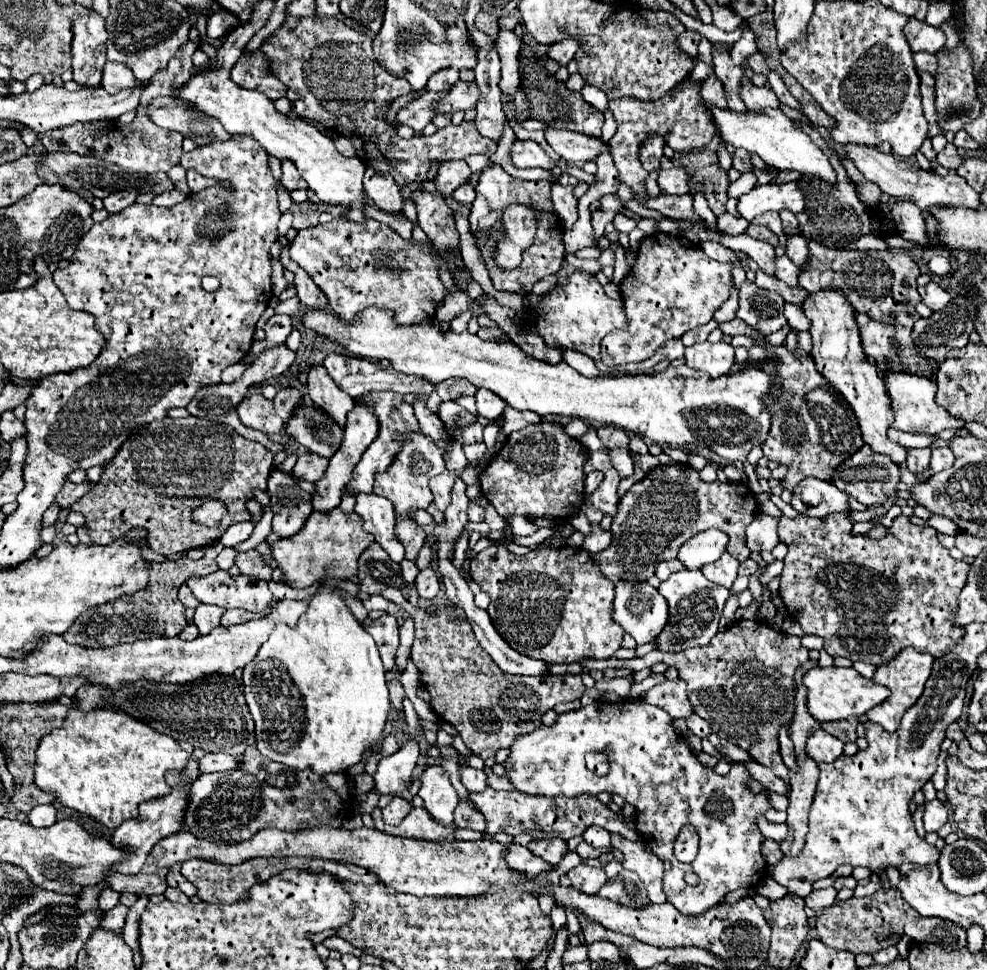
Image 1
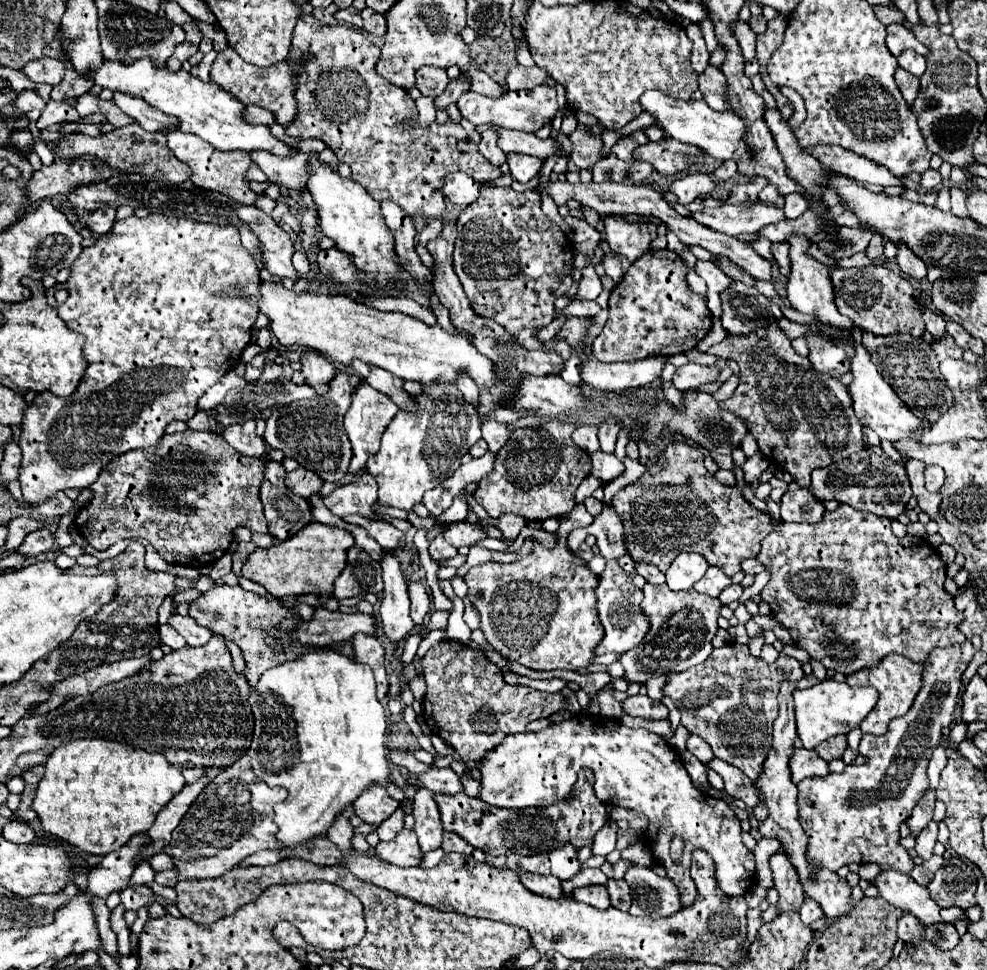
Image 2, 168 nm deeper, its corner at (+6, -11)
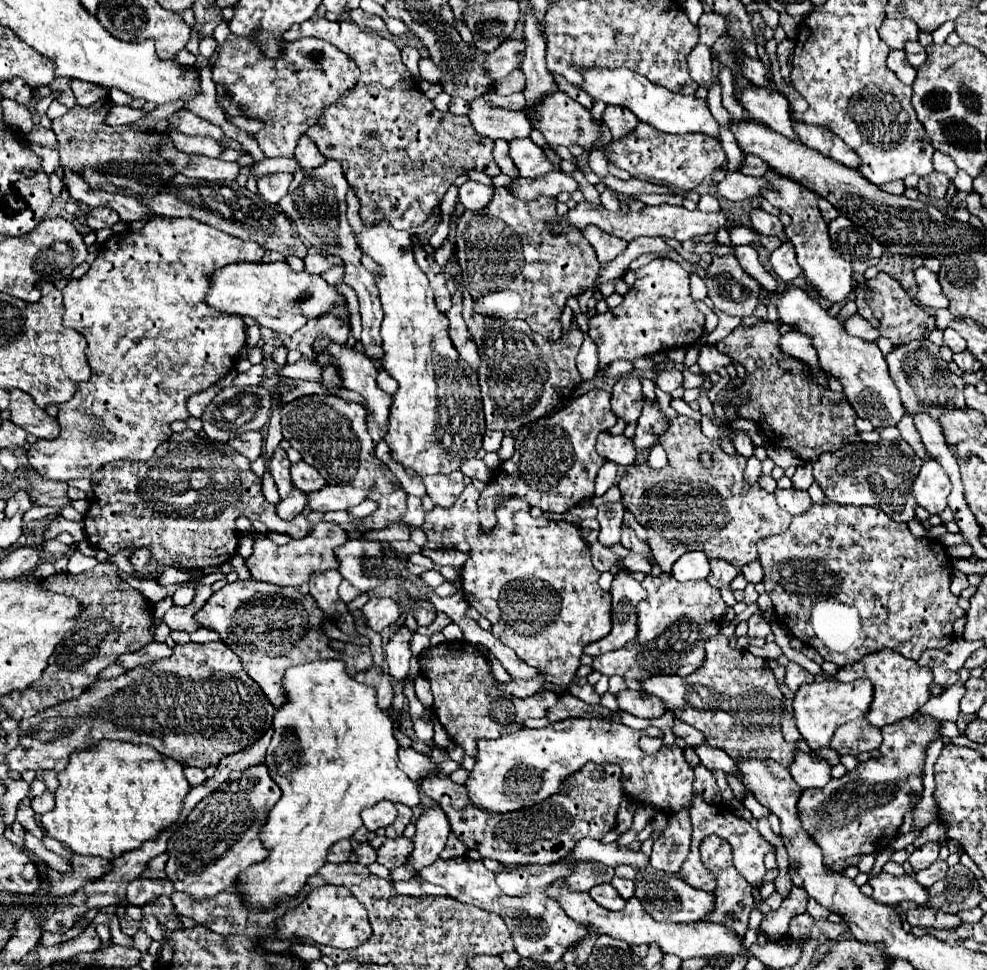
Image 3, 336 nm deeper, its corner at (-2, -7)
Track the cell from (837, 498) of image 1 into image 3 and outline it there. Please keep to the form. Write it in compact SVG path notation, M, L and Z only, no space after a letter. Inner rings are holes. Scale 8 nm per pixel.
M789 488L789 490L775 490L775 500L779 502L779 506L783 510L787 510L789 514L797 516L797 514L803 514L811 508L811 498L805 490L795 490L795 488Z

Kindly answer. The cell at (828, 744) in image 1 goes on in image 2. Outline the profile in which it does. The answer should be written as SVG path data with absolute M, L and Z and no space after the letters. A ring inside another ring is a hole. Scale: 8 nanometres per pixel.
M795 748L791 756L791 780L799 784L803 778L809 776L827 776L829 774L829 764L815 752L807 748Z

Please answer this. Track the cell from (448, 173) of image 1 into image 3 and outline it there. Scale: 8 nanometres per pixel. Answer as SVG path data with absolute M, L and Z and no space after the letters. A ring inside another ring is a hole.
M467 180L463 186L459 186L459 202L467 210L483 210L483 206L487 206L491 202L493 192L495 192L495 188L489 184Z

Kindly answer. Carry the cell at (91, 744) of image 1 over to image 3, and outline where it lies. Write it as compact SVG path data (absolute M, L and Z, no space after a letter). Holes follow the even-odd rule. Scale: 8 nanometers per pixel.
M103 740L85 752L75 752L69 766L59 772L55 808L41 816L41 828L75 854L115 860L177 824L189 790L177 760L151 746Z

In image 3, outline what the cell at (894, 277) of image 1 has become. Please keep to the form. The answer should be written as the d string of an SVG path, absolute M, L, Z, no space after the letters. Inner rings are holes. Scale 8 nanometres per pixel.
M877 274L873 280L865 280L857 288L857 312L879 330L881 336L889 338L893 344L911 342L917 338L927 338L931 330L935 328L935 318L919 308L919 304L909 298L909 294L899 286L897 280L893 280L887 274Z

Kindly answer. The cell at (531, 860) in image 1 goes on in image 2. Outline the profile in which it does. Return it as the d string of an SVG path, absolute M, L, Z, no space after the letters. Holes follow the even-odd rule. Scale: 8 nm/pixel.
M519 874L519 880L523 882L523 886L535 894L541 896L551 896L551 898L559 898L563 896L561 890L561 880L555 876L543 876L543 874Z

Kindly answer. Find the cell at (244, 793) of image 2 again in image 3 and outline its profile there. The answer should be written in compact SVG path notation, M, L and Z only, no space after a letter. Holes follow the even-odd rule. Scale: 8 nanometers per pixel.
M265 764L259 766L251 766L245 768L241 772L231 772L231 784L221 784L217 790L213 790L207 798L203 798L185 818L185 822L181 822L169 842L167 842L167 878L173 882L175 892L187 892L191 898L195 900L203 900L209 896L219 894L221 890L231 890L231 884L253 864L261 862L267 852L263 850L261 840L257 838L257 830L263 828L267 814L271 812L271 808L275 806L275 802L281 798L281 790L279 786L273 782L273 778L267 772Z

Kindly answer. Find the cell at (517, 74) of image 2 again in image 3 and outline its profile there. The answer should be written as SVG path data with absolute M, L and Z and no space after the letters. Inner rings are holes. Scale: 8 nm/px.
M513 70L509 76L505 76L503 80L493 82L493 90L501 96L513 94L513 92L523 92L525 90L525 82L523 82L523 72L521 70Z

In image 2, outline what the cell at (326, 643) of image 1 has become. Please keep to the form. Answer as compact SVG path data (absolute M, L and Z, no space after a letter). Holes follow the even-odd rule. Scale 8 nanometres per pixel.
M321 646L321 648L315 648L315 652L305 652L301 654L299 658L295 660L287 660L267 672L261 674L259 682L255 688L251 688L249 692L249 706L253 710L253 720L255 720L255 728L253 728L253 742L247 750L247 756L251 758L251 764L253 764L253 770L255 774L267 782L269 786L283 786L287 788L289 796L285 802L277 804L275 806L275 824L279 826L279 832L277 832L277 838L279 842L283 842L285 848L293 848L301 842L307 842L315 836L319 836L321 832L327 832L327 828L333 824L335 816L339 816L343 812L343 808L351 802L355 802L355 798L371 784L371 782L379 782L383 786L387 786L389 794L395 798L395 800L403 800L405 794L401 788L397 788L391 780L389 780L389 766L387 766L387 748L385 748L385 734L387 734L387 722L385 722L385 708L383 704L377 700L377 694L375 694L375 678L371 674L371 668L363 662L359 662L357 658L349 658L341 652L337 652L335 648L327 648L327 646Z

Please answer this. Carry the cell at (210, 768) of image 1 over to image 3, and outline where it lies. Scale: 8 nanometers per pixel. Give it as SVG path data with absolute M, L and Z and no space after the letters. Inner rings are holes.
M185 768L185 778L187 778L187 782L191 786L199 786L199 784L203 784L207 780L207 776L205 776L205 772L201 768Z

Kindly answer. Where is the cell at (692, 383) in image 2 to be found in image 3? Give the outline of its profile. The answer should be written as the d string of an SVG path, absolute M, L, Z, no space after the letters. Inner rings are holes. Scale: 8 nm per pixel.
M671 368L671 370L661 370L661 372L657 374L657 378L655 378L657 388L663 390L663 392L667 392L667 394L671 394L675 388L679 388L681 382L683 382L683 374L681 374L679 370L675 370L675 368Z

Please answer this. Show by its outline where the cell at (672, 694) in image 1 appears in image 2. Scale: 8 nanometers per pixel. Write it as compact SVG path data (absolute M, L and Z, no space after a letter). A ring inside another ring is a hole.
M629 696L621 702L623 712L631 714L631 716L641 716L641 718L651 718L651 720L663 720L669 718L669 710L661 704L651 700L649 696Z

